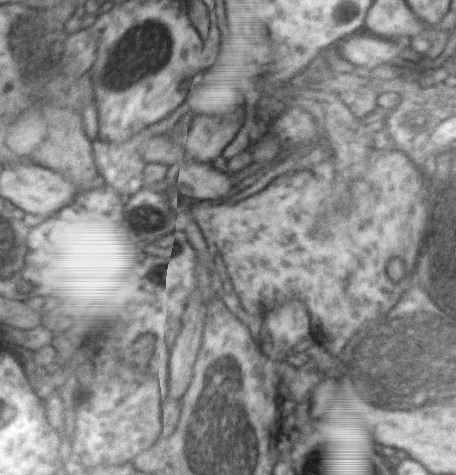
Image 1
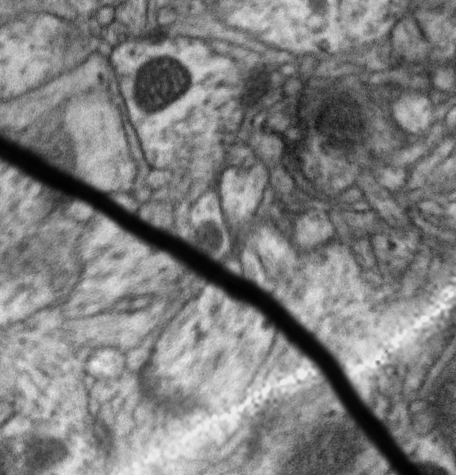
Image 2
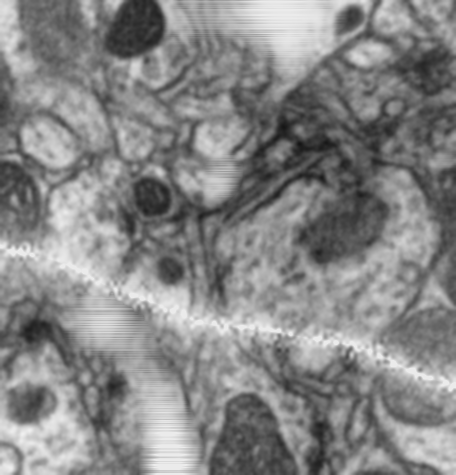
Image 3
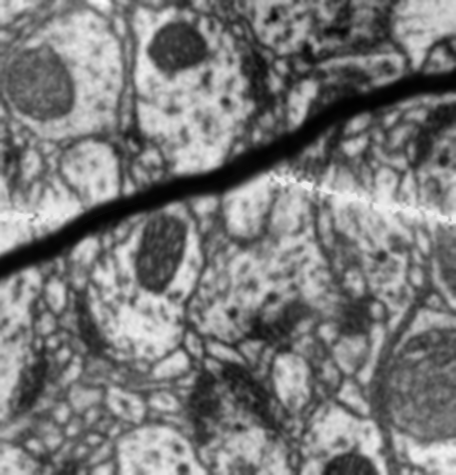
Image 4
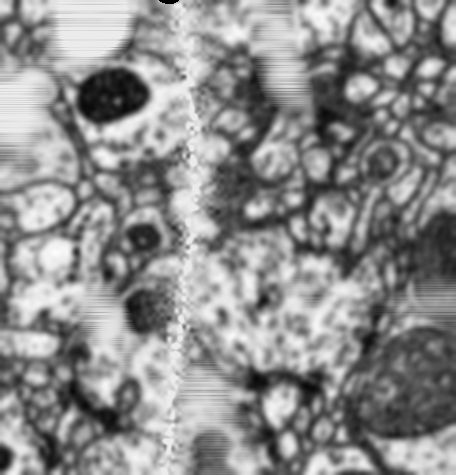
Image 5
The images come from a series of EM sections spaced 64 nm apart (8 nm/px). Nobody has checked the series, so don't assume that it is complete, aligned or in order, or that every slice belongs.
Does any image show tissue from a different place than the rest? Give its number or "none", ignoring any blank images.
none

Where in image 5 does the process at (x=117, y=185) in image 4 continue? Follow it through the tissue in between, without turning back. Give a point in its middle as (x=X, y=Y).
(x=43, y=207)

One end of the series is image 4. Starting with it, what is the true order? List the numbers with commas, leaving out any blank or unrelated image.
4, 2, 5, 1, 3

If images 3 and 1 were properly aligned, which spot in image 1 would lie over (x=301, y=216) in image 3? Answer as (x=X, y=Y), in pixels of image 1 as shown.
(x=293, y=203)

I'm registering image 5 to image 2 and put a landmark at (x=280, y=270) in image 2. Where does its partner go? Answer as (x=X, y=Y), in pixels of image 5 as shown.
(x=211, y=248)

